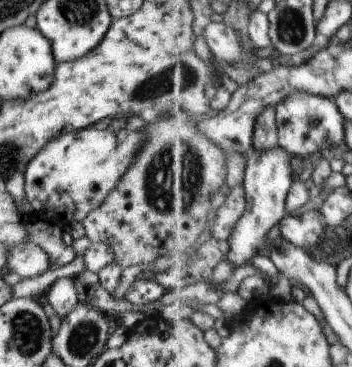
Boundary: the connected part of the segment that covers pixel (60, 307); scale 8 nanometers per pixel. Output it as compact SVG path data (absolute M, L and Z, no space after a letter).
M73 277L55 280L44 299L46 307L63 321L79 303Z

